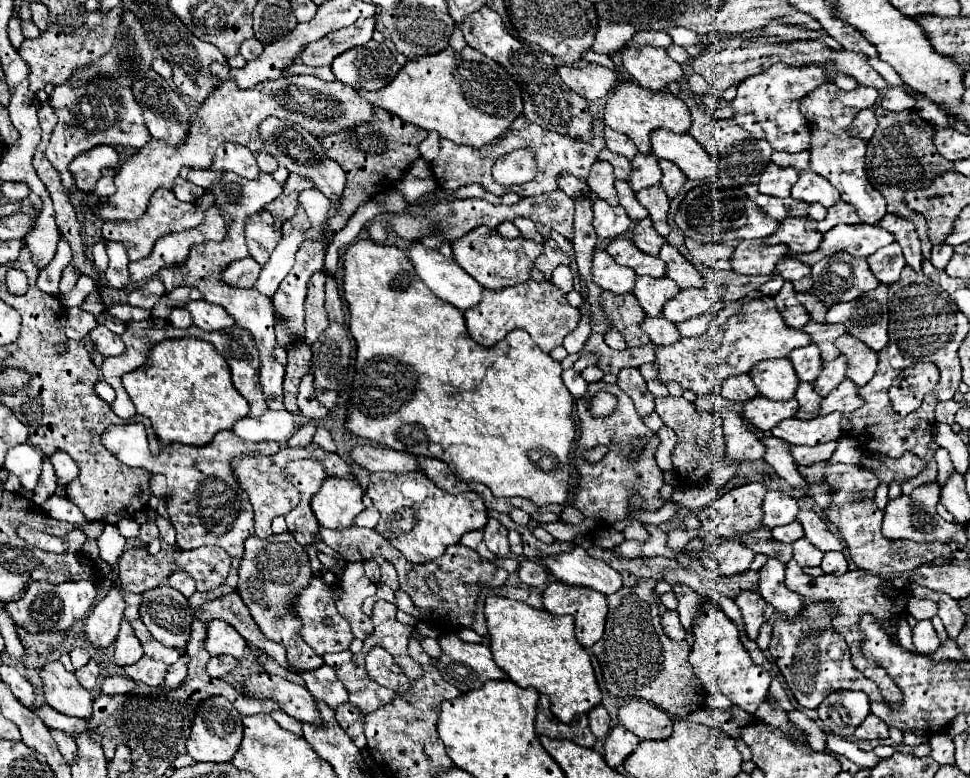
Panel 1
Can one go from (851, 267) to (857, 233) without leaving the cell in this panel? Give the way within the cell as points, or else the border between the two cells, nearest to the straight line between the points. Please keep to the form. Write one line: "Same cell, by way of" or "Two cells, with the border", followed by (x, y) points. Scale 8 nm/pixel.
Two cells, with the border (811, 267), (824, 258), (824, 256), (829, 256), (839, 251), (849, 252), (852, 256), (867, 257)

